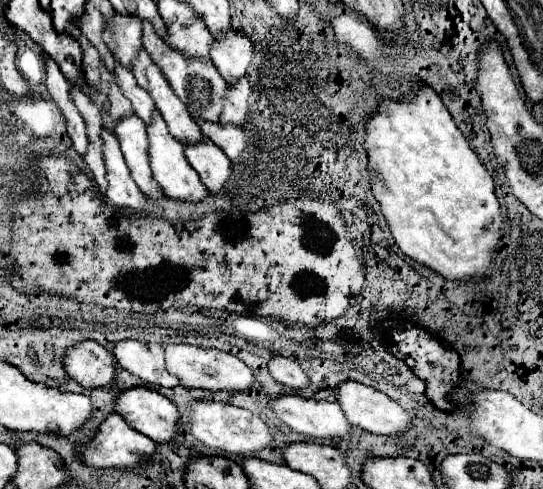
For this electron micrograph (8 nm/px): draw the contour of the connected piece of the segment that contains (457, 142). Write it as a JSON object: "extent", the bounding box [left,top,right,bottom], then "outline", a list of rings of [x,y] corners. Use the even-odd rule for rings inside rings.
{"extent":[364,85,504,283],"outline":[[[414,85],[414,95],[412,95],[410,101],[406,101],[406,103],[384,101],[380,105],[380,111],[374,117],[370,117],[366,121],[366,125],[368,125],[368,131],[366,131],[366,137],[364,137],[364,147],[368,151],[368,169],[370,169],[370,175],[372,175],[372,193],[376,195],[376,199],[382,205],[382,213],[384,213],[384,217],[388,221],[388,227],[390,227],[392,237],[394,237],[396,245],[400,247],[400,251],[406,257],[410,257],[416,263],[420,263],[422,267],[426,267],[426,269],[430,269],[430,271],[434,271],[434,273],[438,273],[444,279],[454,281],[454,283],[468,283],[472,279],[486,279],[490,275],[488,271],[490,271],[492,259],[494,259],[494,255],[498,251],[498,243],[502,239],[502,225],[504,225],[504,219],[502,219],[502,213],[500,213],[500,205],[498,205],[498,199],[494,195],[494,179],[486,171],[486,167],[482,165],[482,161],[478,159],[478,155],[470,149],[468,139],[456,127],[454,119],[450,117],[448,109],[440,101],[440,97],[430,87]]]}

